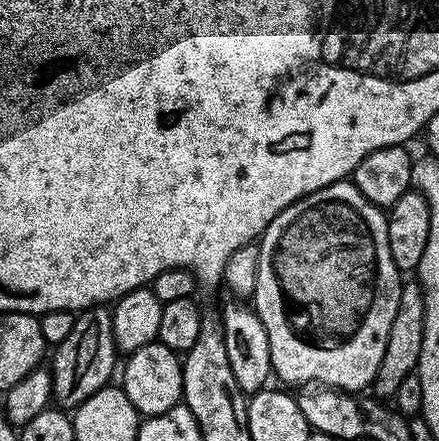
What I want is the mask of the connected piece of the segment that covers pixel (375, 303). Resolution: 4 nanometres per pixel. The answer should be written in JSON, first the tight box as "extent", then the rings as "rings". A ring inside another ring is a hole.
{"extent":[254,179,402,394],"rings":[[[345,179],[338,183],[330,183],[330,187],[322,187],[286,207],[266,227],[263,237],[259,238],[260,258],[258,259],[258,287],[254,298],[254,308],[262,319],[262,327],[266,327],[266,335],[270,339],[270,359],[272,372],[285,381],[283,384],[304,387],[309,383],[319,383],[324,387],[343,389],[346,393],[359,394],[373,384],[378,375],[378,367],[382,363],[382,355],[386,355],[386,339],[390,335],[390,323],[394,323],[394,311],[398,311],[402,273],[396,269],[394,259],[390,255],[390,242],[387,238],[387,221],[385,210],[370,203],[362,191]]]}

